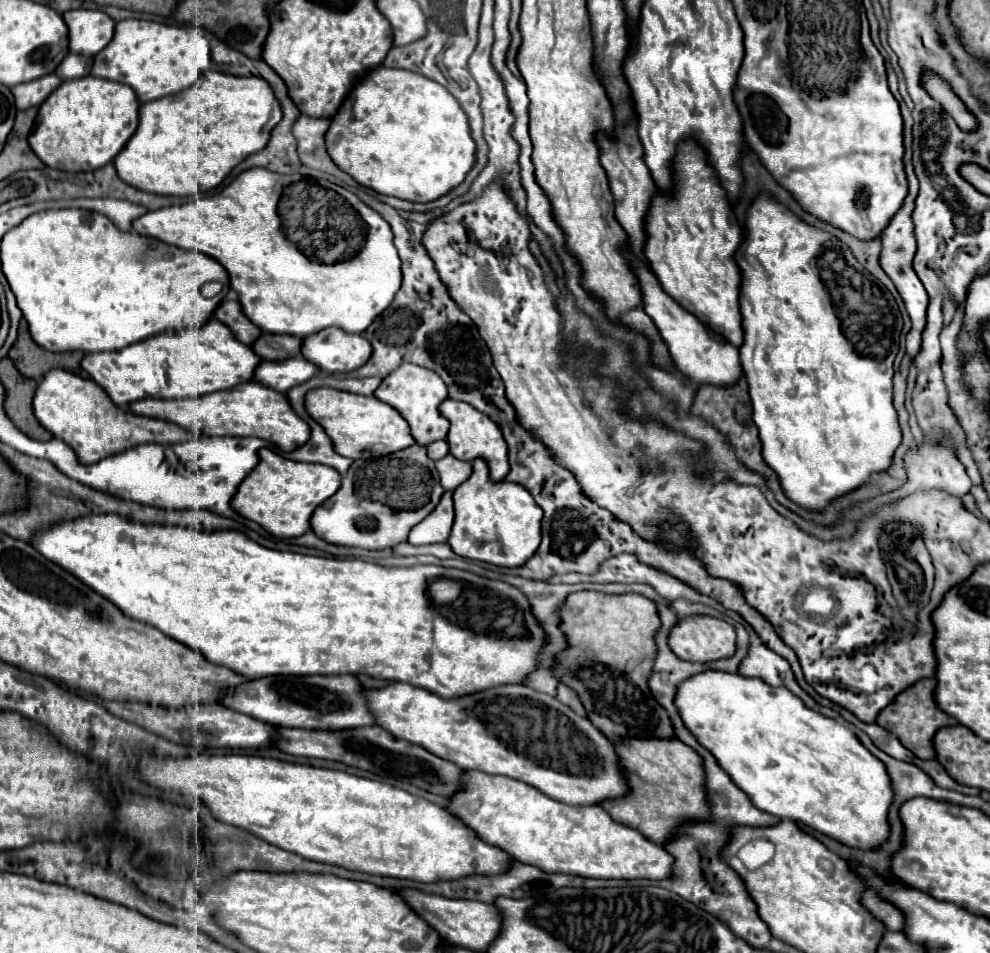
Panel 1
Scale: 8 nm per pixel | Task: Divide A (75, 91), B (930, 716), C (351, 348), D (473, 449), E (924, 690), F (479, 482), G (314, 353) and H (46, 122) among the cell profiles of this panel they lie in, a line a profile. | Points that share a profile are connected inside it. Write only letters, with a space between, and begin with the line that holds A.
A H
B E
C G
D
F

